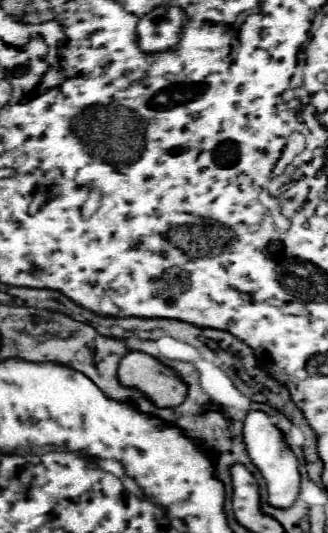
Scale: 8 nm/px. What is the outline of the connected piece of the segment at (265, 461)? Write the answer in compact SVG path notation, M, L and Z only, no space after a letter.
M252 410L244 420L244 442L250 460L266 480L268 502L276 508L292 506L300 490L300 472L298 472L298 460L284 440L284 432L272 422L272 418L266 412Z

